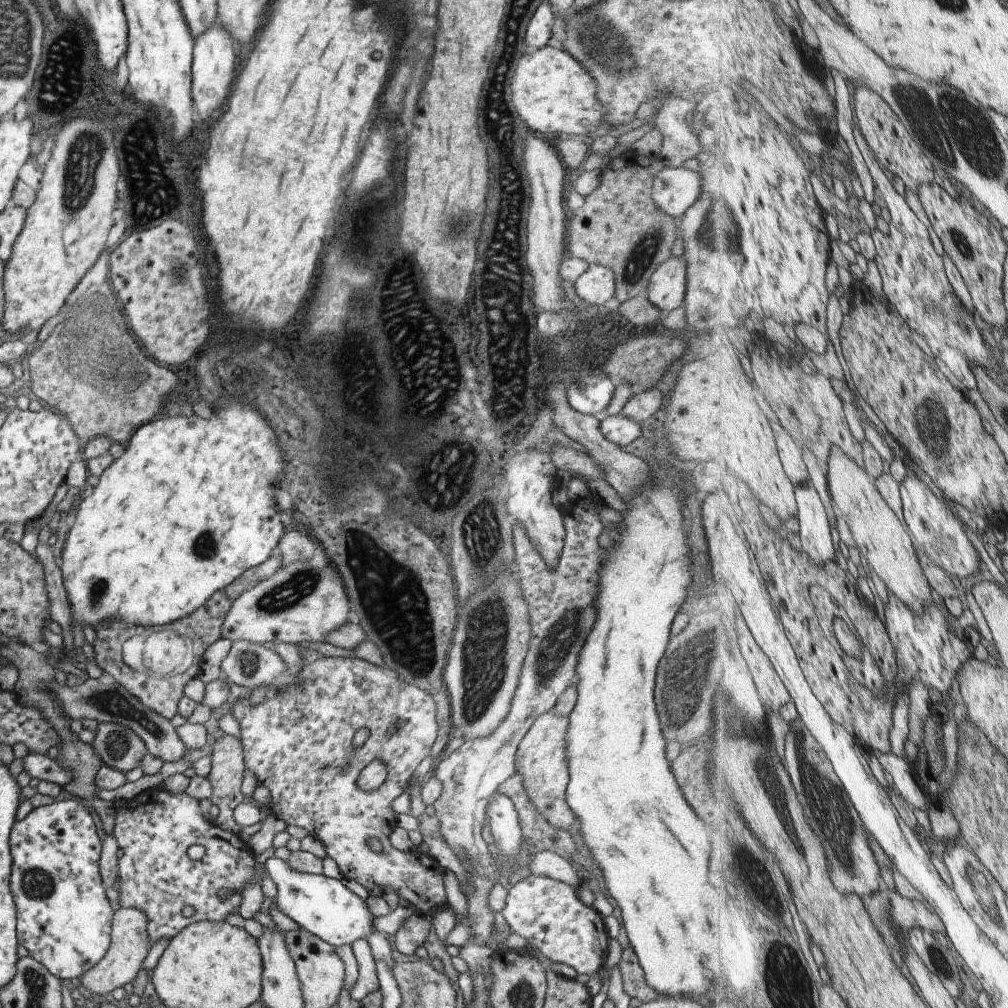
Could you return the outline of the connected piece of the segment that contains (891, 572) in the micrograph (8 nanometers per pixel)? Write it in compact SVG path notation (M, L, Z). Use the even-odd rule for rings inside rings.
M832 447L828 464L830 494L837 512L846 519L858 549L889 591L902 598L914 612L924 612L928 604L934 600L933 586L922 566L918 546L909 525L896 514L896 510L888 504L885 496L882 496L876 478L873 478L854 458L850 458L842 447Z

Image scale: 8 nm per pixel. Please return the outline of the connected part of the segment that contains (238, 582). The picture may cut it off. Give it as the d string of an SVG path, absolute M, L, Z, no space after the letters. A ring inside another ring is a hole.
M272 554L266 562L250 568L242 576L238 576L230 586L227 586L224 590L226 596L228 596L230 602L234 602L236 598L240 598L247 590L252 590L260 582L272 578L274 573L282 566L282 557Z

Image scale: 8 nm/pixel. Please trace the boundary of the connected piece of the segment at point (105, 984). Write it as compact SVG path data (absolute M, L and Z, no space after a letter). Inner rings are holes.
M121 908L114 913L111 926L111 942L106 954L98 964L79 977L82 986L94 995L110 994L116 988L124 988L132 983L142 968L142 962L150 950L148 938L148 918L142 910Z

